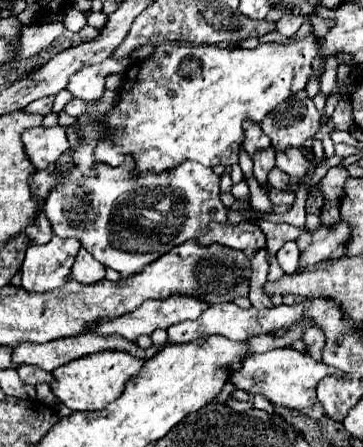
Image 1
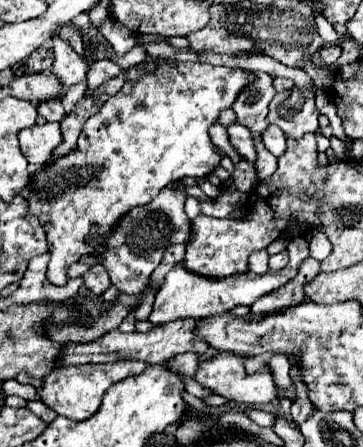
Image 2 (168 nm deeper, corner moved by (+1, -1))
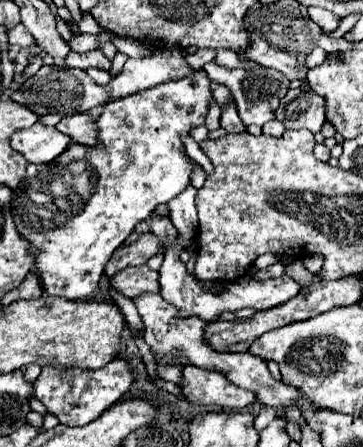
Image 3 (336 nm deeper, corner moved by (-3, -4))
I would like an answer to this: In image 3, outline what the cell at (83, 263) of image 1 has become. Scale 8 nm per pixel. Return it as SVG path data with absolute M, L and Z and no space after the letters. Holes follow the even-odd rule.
M147 265L129 267L111 279L111 287L129 299L137 299L147 293L159 293L159 273L151 271Z

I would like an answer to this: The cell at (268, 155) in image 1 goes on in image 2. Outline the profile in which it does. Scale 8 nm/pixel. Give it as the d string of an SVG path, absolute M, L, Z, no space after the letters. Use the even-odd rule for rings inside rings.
M233 124L227 132L229 132L229 138L231 138L231 144L241 152L241 156L251 166L255 166L257 164L257 152L255 152L255 142L253 142L251 132L241 124Z

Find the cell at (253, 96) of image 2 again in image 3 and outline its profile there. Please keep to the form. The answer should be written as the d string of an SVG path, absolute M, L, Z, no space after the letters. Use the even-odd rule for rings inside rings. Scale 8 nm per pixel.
M215 61L203 65L207 77L211 81L217 81L217 83L223 83L229 87L233 99L235 99L235 105L237 105L237 111L239 111L239 117L245 125L265 125L267 121L275 119L275 113L271 109L271 103L279 103L281 97L285 97L287 89L289 89L289 79L275 71L275 69L225 69L225 67L219 67Z

